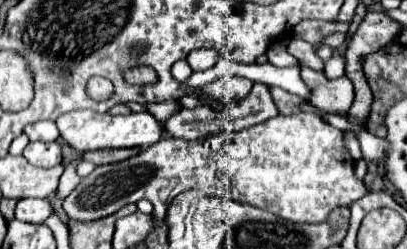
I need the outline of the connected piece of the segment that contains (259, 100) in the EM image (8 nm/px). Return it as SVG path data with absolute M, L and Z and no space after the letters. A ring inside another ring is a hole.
M255 83L251 93L243 99L237 101L235 105L227 105L223 111L215 111L211 107L197 107L197 109L181 109L177 115L173 115L167 123L163 123L165 135L167 137L175 137L175 139L185 139L185 141L193 141L193 139L203 139L203 137L211 137L217 135L221 131L239 131L239 129L247 129L255 123L263 123L271 117L275 117L277 105L271 97L271 87L263 85L263 83Z

